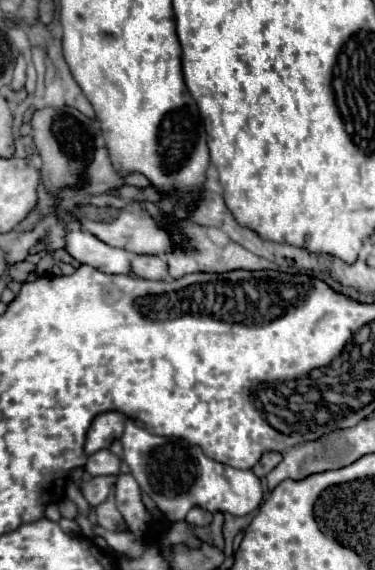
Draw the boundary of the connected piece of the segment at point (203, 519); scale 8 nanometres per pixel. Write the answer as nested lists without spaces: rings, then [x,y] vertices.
[[[193,507],[187,513],[187,523],[195,525],[195,527],[207,527],[207,525],[211,525],[211,521],[213,521],[213,515],[209,511],[199,509],[199,507]]]

